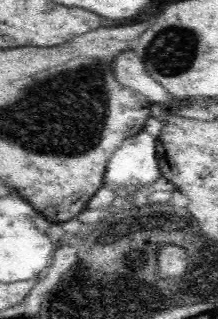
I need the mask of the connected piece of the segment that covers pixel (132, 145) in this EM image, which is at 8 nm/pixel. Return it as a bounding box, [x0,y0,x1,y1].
[104,131,161,185]

